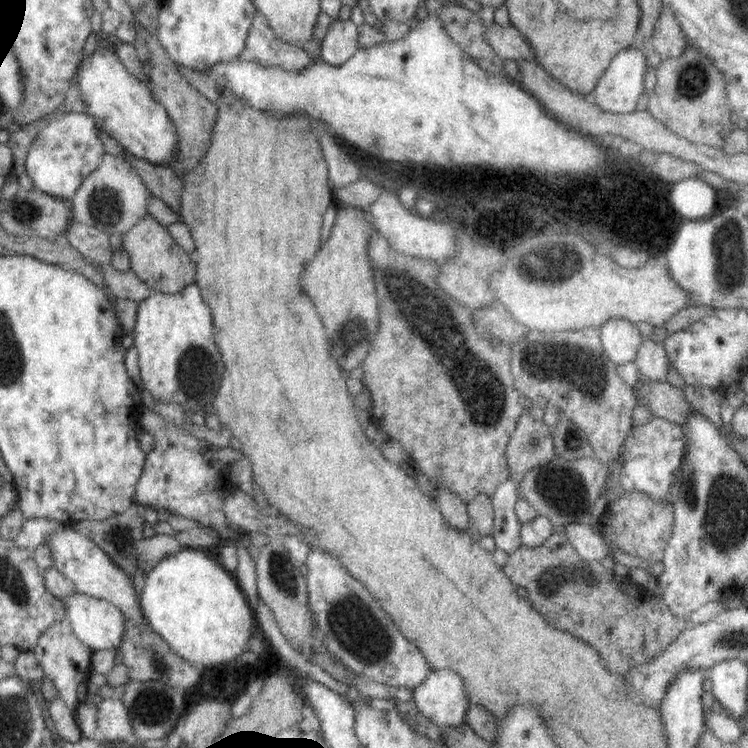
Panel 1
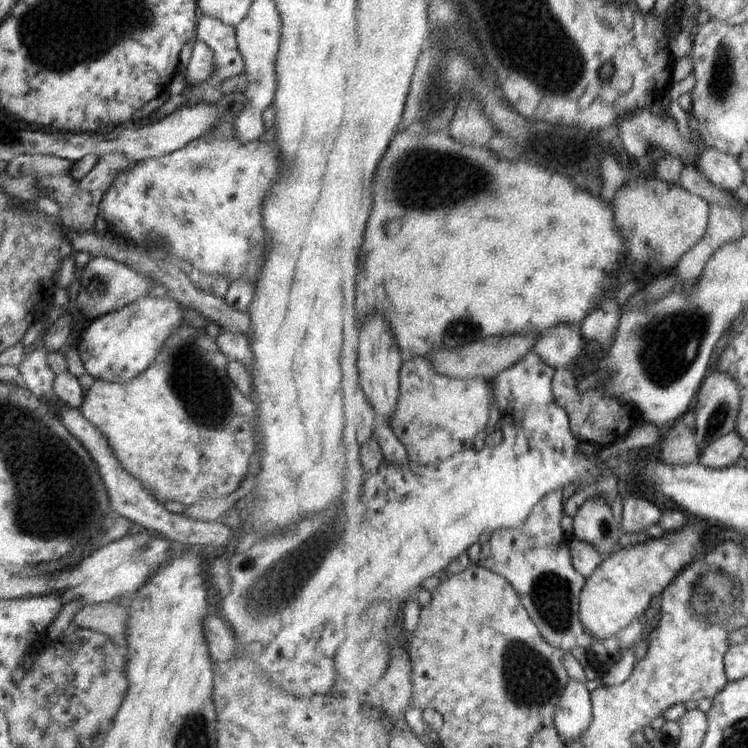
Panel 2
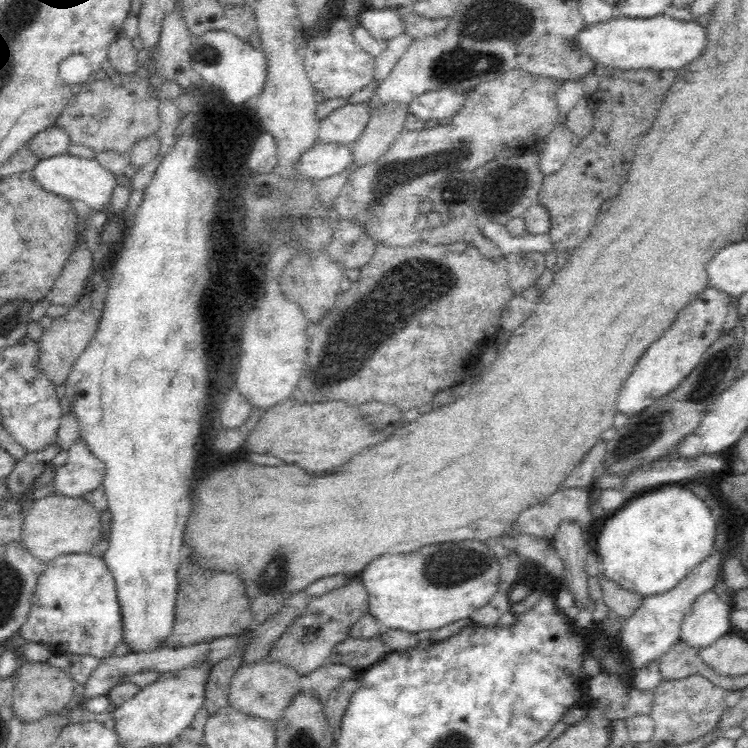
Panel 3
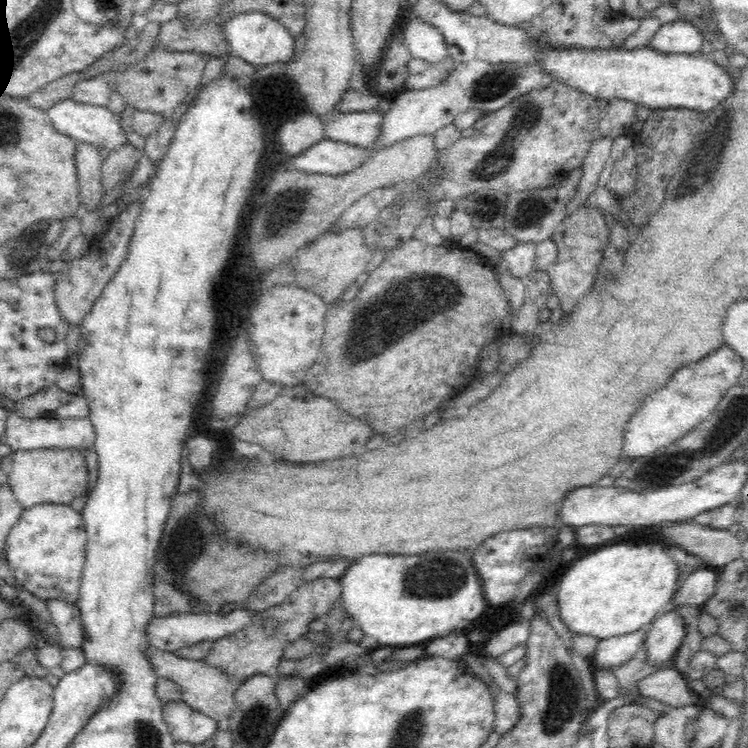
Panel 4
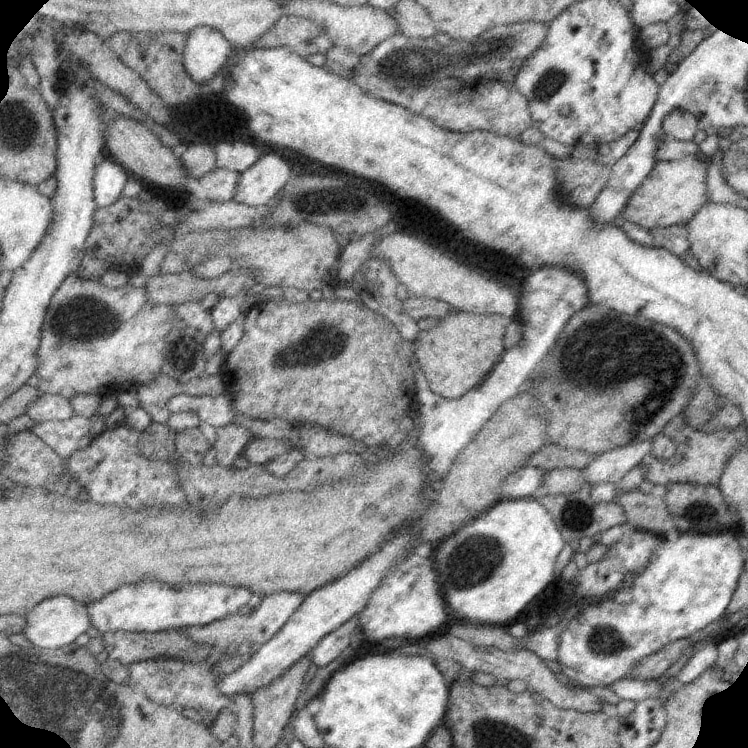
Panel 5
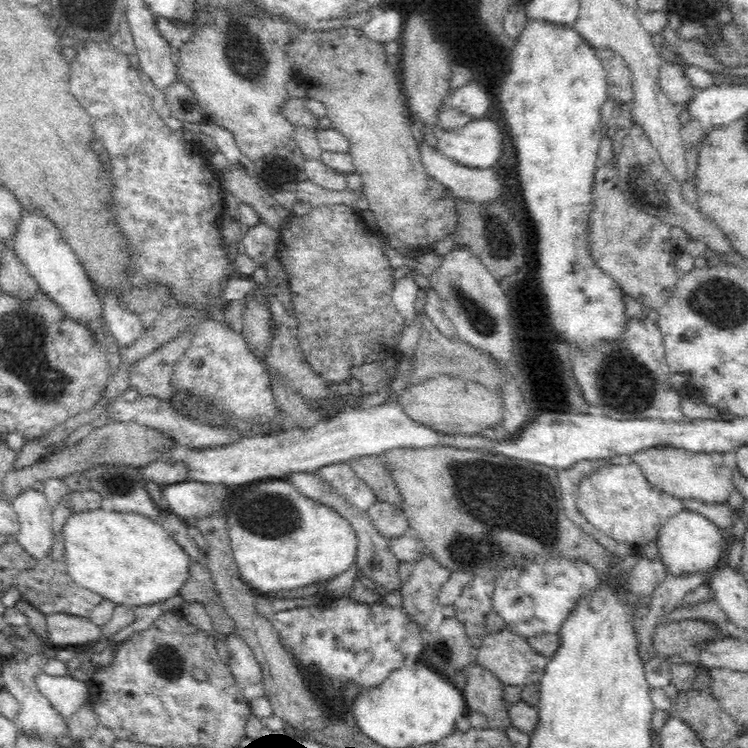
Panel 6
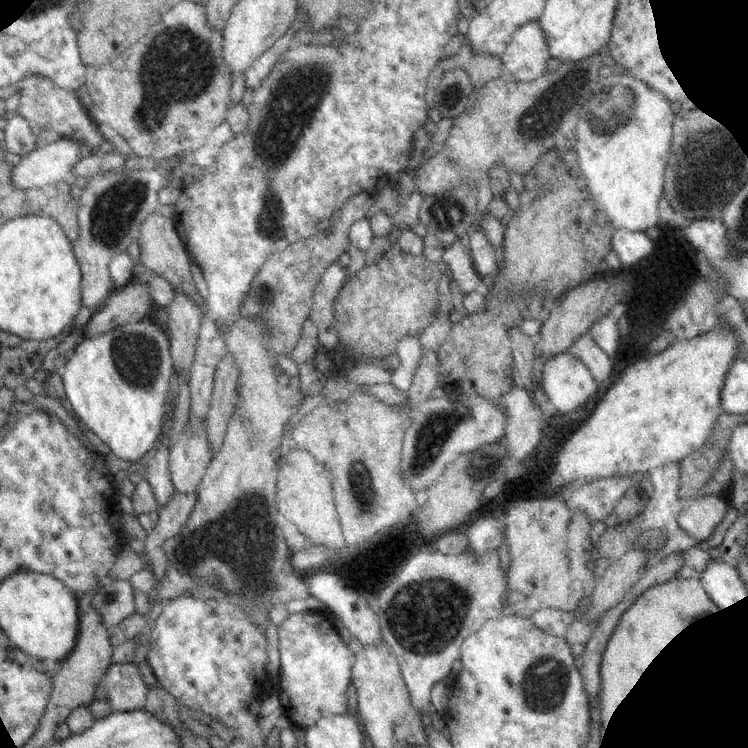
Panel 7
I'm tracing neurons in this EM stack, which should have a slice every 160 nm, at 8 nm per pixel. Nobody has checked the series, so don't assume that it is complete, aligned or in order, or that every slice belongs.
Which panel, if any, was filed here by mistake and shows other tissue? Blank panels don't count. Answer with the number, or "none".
2

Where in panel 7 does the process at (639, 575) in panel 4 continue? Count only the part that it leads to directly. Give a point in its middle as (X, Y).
(29, 282)

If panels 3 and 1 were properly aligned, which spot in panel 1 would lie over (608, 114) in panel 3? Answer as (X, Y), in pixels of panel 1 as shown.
(617, 606)

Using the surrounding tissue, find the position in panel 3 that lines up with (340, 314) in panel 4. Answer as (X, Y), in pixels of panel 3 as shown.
(330, 318)

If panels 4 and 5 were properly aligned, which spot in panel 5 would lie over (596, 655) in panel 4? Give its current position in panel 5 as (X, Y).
(430, 740)

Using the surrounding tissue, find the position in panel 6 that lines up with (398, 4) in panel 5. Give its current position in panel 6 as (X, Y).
(690, 129)

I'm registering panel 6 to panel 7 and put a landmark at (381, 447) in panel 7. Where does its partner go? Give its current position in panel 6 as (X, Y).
(445, 335)

